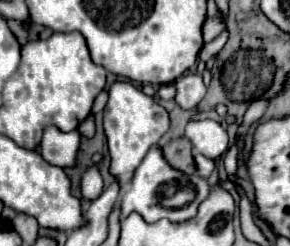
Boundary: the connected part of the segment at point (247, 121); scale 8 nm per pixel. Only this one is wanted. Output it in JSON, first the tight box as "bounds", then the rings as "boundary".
{"bounds":[238,99,270,147],"boundary":[[[256,99],[256,101],[250,103],[250,107],[248,107],[246,115],[244,115],[244,121],[242,121],[240,129],[238,129],[238,135],[240,135],[240,143],[238,143],[238,145],[240,145],[240,147],[242,147],[242,137],[244,137],[244,133],[248,131],[248,127],[250,127],[254,121],[258,121],[258,119],[266,113],[268,105],[270,105],[268,99]]]}

